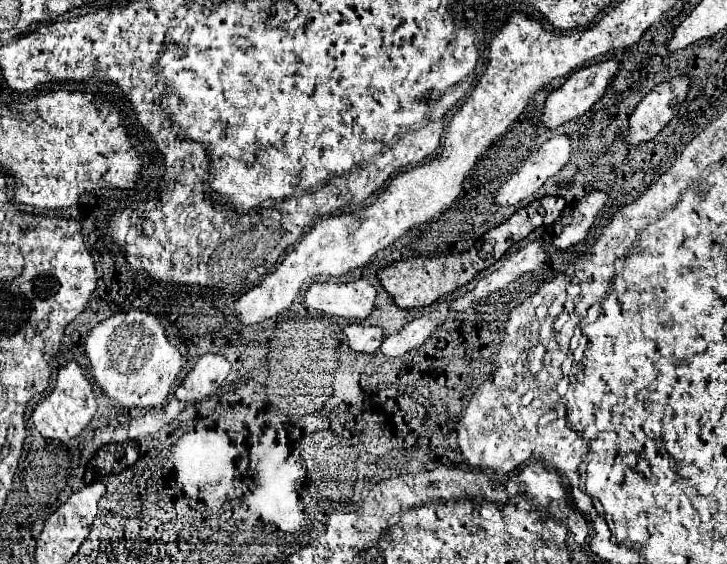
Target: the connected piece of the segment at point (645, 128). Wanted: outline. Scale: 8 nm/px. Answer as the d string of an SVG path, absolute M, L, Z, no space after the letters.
M678 75L670 81L662 81L660 85L656 85L656 89L650 91L630 115L630 129L626 133L626 141L632 145L650 141L678 113L688 89L688 75Z

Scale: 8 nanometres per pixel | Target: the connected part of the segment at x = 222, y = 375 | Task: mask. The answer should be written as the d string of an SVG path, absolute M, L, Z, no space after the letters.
M216 353L202 355L194 369L188 371L188 375L182 379L182 383L176 389L176 399L180 401L198 401L206 395L220 389L220 385L226 381L230 373L230 363Z

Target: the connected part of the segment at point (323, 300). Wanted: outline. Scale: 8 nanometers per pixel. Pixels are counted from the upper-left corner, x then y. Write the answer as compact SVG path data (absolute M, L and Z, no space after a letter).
M354 279L354 281L348 281L348 283L316 283L316 285L312 283L296 297L296 301L300 297L304 299L304 303L310 309L316 309L316 311L322 311L322 313L328 313L328 315L334 315L334 317L344 317L350 323L360 323L374 309L376 287L368 279Z

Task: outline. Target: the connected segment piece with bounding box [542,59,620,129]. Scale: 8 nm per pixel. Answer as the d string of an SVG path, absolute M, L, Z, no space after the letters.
M610 59L610 61L602 61L602 63L596 63L596 65L582 67L582 69L578 69L576 73L572 73L572 75L568 77L568 81L566 81L560 89L556 89L556 91L552 91L552 93L548 95L546 105L544 105L544 115L542 115L544 125L550 127L550 129L556 129L556 127L564 125L566 121L572 121L572 119L576 119L576 117L584 115L584 113L604 95L606 87L608 87L610 81L616 77L618 69L620 69L620 63L614 61L614 59Z

